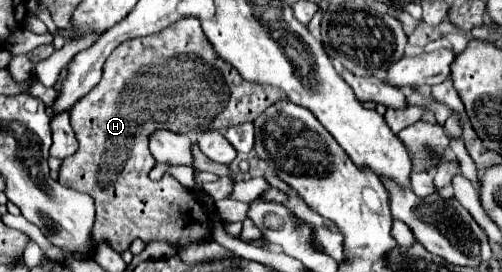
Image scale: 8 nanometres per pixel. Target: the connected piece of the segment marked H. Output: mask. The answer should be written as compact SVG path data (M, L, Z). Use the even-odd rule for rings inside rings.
M187 17L187 19L181 19L173 25L169 25L167 29L155 33L155 35L147 35L147 37L135 37L135 39L127 39L123 41L105 61L105 67L103 67L103 79L95 85L95 89L91 89L91 93L87 93L87 97L81 97L73 109L71 109L71 127L77 135L77 141L79 141L79 149L61 161L61 185L67 185L67 187L73 187L75 191L81 191L81 193L87 193L95 199L95 207L97 207L97 217L95 217L95 225L93 225L93 233L91 233L91 249L97 249L99 243L109 243L113 251L117 253L123 253L133 239L143 239L145 243L149 241L167 241L169 245L173 247L187 247L191 243L201 243L205 239L211 239L211 221L203 209L203 205L197 201L197 195L195 191L183 187L175 177L171 177L169 173L165 173L159 181L153 181L149 179L149 171L153 169L155 165L155 159L151 157L149 153L149 147L147 147L147 137L155 131L155 129L193 129L193 131L205 131L205 129L227 129L227 127L233 127L233 125L241 125L241 123L247 123L247 121L255 121L269 105L277 103L285 99L283 91L279 91L277 87L271 87L271 85L261 85L261 83L251 83L251 81L245 81L231 65L227 65L219 55L215 55L211 43L207 41L207 37L203 35L201 31L201 25L195 17Z

